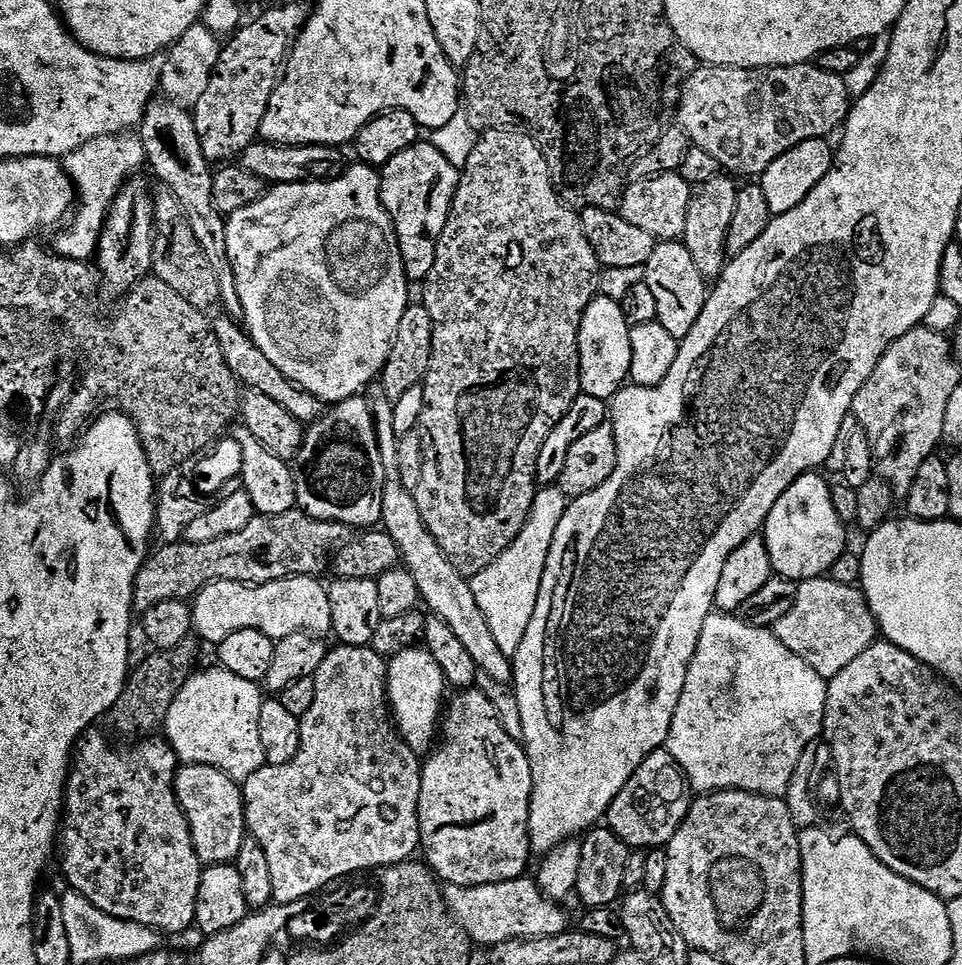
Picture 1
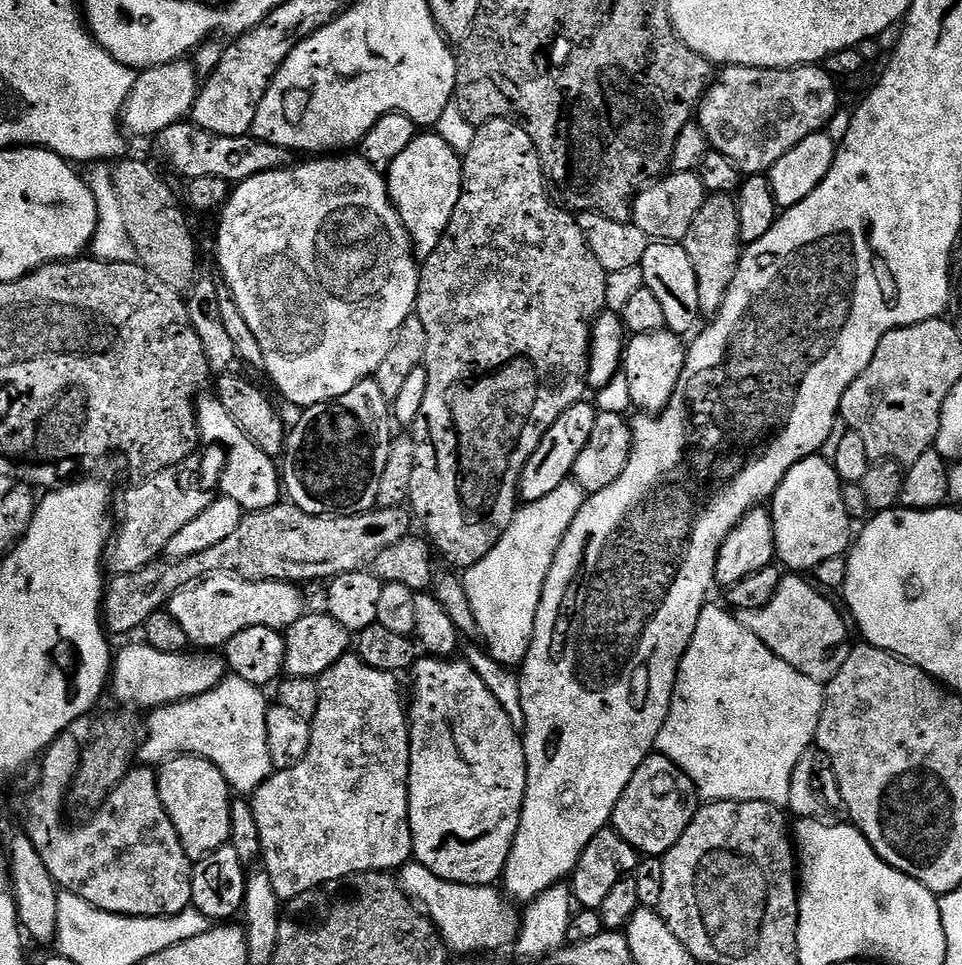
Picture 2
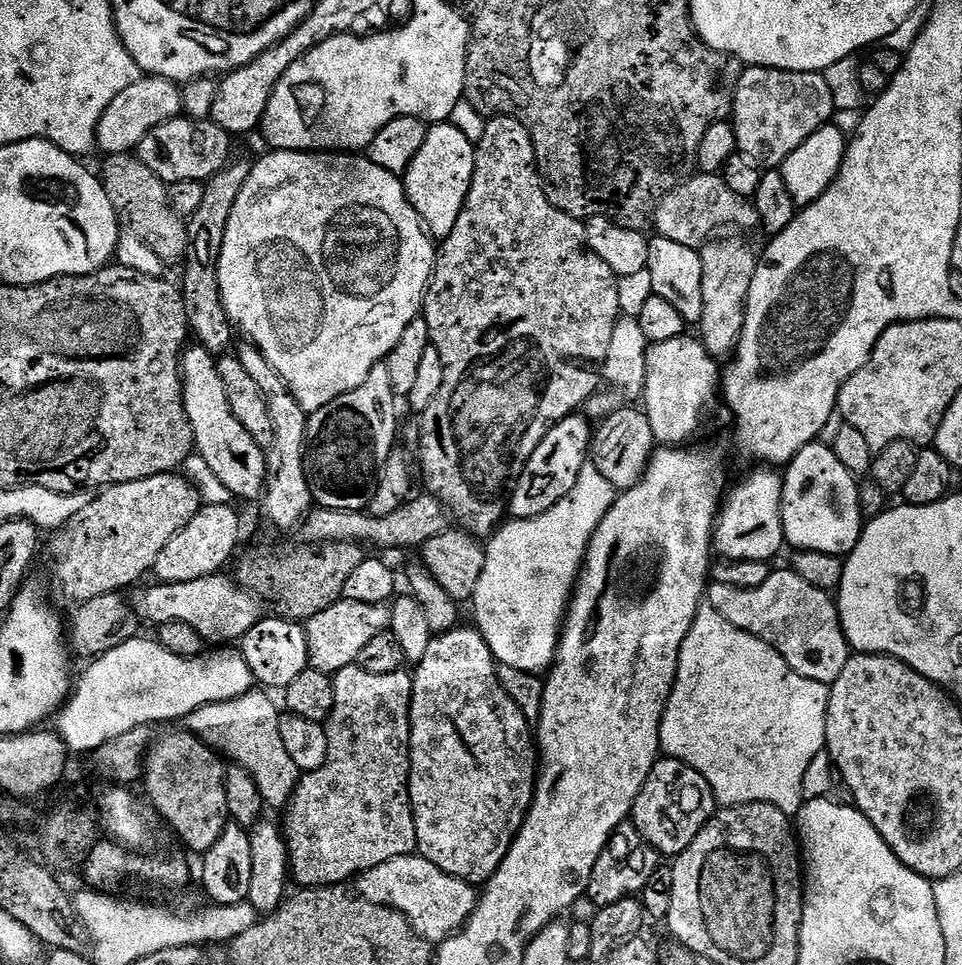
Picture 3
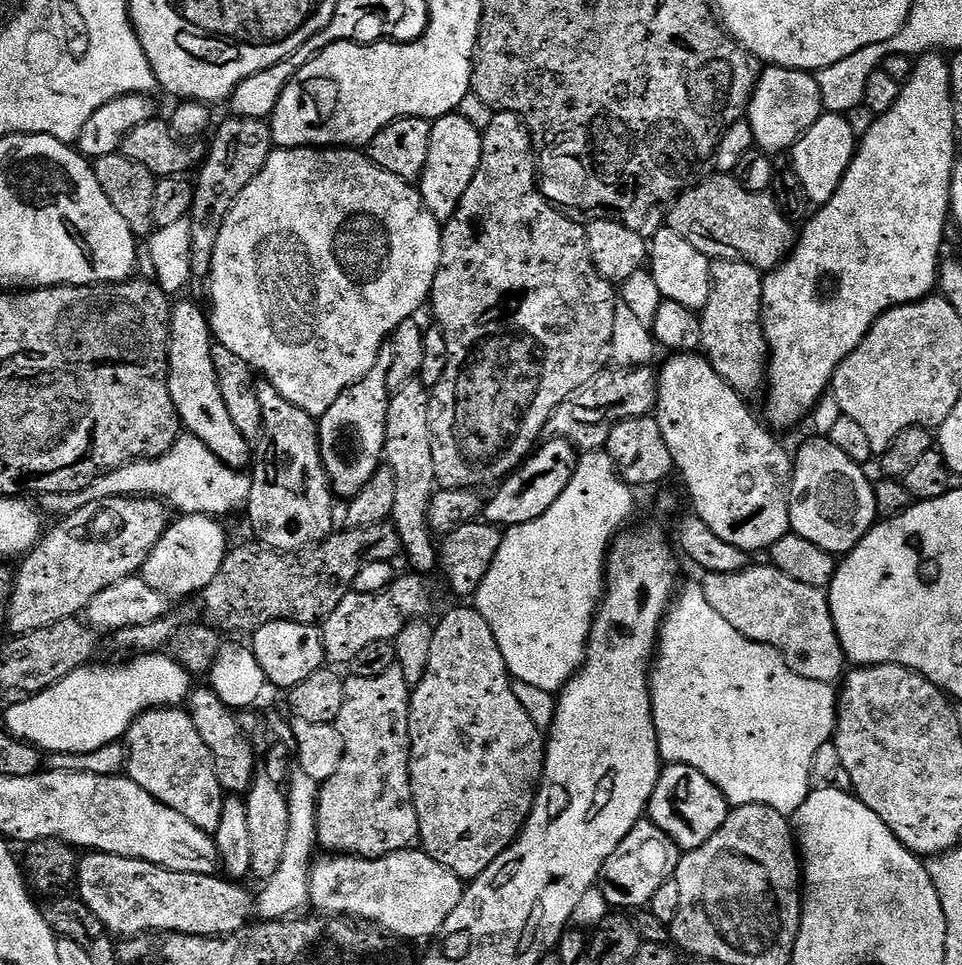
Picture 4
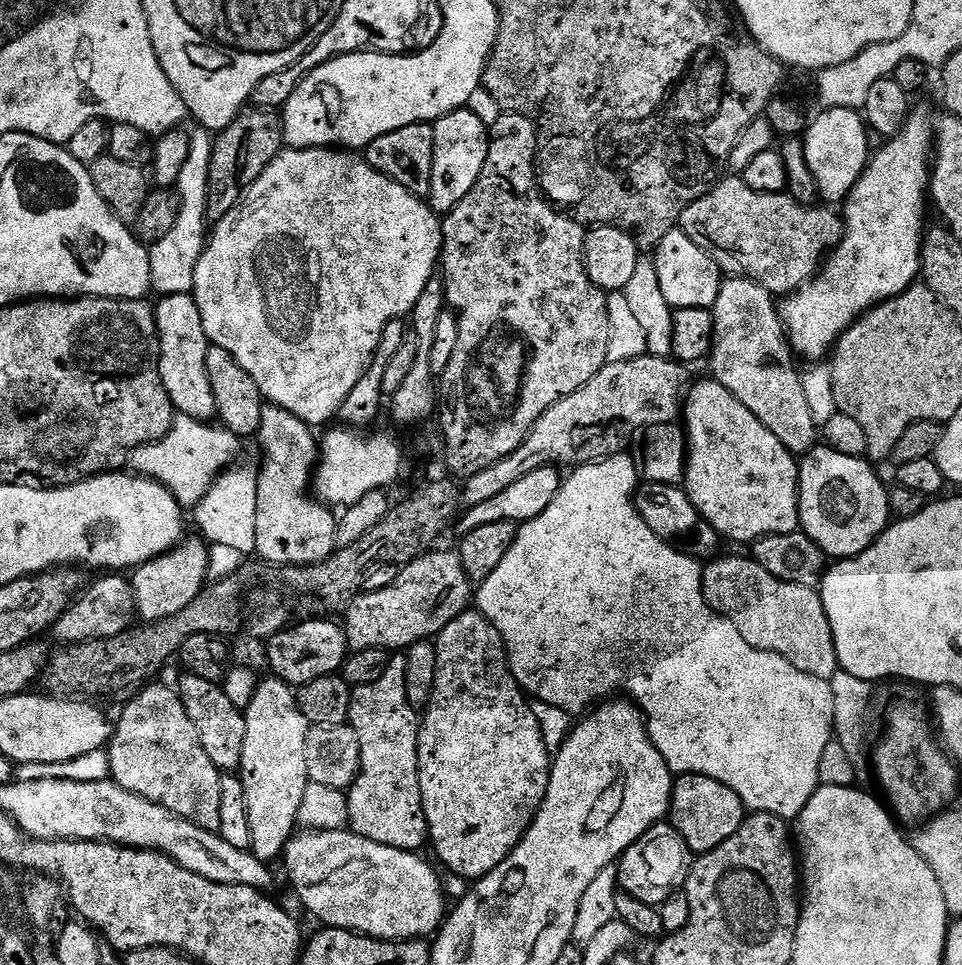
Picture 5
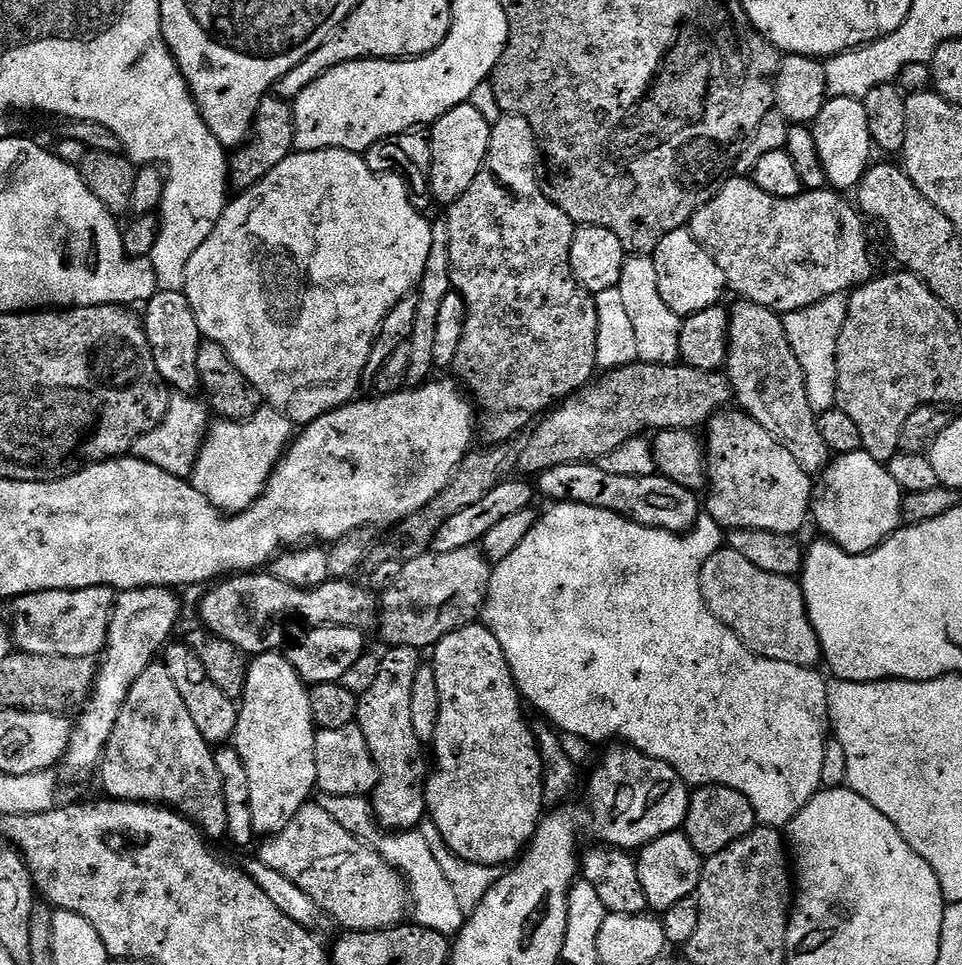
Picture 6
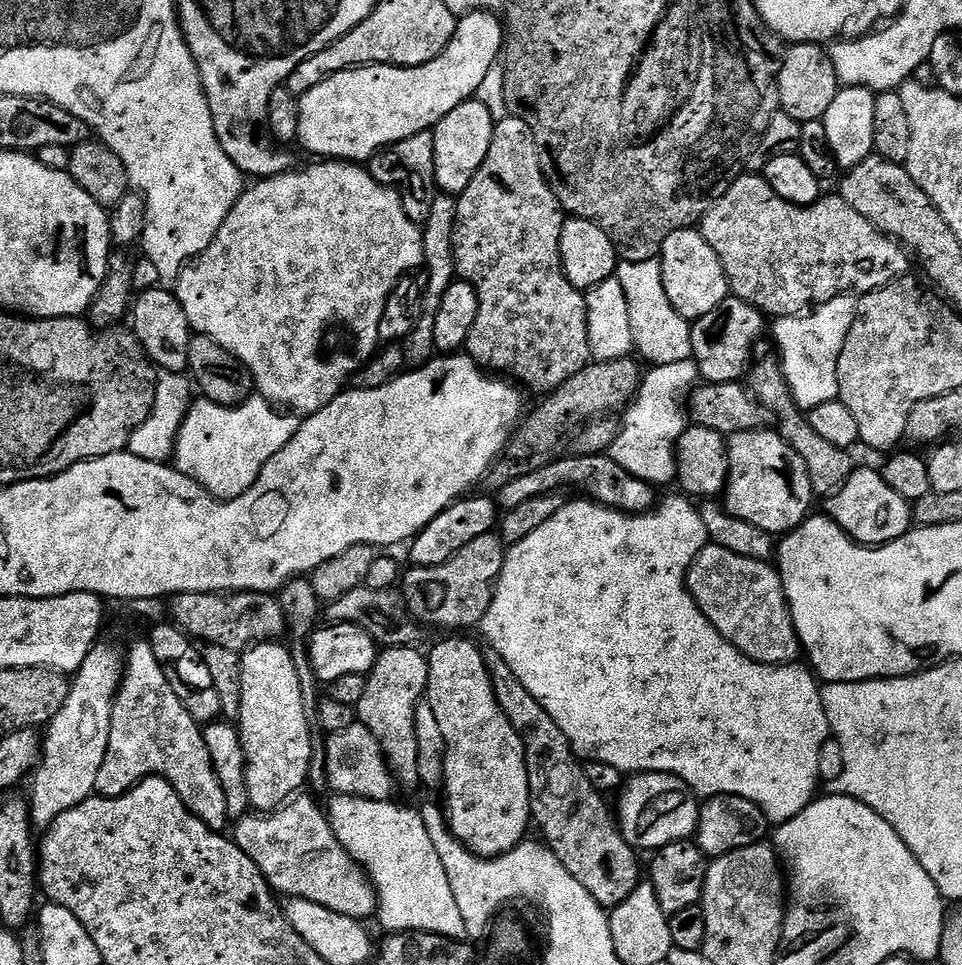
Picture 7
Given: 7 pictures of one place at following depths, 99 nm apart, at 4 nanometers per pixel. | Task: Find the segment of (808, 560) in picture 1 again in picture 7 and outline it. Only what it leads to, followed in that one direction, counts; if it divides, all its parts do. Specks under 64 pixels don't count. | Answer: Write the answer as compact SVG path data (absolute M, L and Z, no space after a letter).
M857 467L833 496L827 497L826 515L861 546L879 546L902 538L913 527L909 501L886 486L883 471Z

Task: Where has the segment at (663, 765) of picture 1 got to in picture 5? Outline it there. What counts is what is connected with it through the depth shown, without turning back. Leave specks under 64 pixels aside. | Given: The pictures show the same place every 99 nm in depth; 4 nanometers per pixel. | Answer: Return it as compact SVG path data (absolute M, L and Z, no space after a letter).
M680 774L675 777L672 785L672 806L670 809L670 823L676 827L678 834L686 842L689 853L703 854L722 846L730 834L742 826L746 809L742 798L730 786L722 786L714 778Z

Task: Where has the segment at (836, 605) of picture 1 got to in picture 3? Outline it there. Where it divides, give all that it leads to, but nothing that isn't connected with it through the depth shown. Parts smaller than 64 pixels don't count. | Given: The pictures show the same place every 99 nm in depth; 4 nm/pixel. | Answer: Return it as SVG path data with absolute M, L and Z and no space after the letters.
M772 570L764 582L752 587L709 583L706 603L718 610L730 626L738 626L738 630L746 630L746 634L754 634L754 638L778 650L802 678L830 686L838 674L846 670L850 645L844 637L844 627L840 625L837 601L829 593L818 590L818 586L802 582L796 572Z

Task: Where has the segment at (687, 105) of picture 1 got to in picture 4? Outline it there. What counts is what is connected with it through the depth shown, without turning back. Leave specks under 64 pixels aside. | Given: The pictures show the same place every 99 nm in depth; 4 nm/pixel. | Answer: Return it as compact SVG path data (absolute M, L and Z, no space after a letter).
M768 66L761 71L758 78L756 89L748 103L746 119L750 130L754 132L756 148L762 152L777 154L776 152L787 153L791 150L804 137L806 130L810 130L810 126L814 126L814 122L818 122L818 118L823 115L825 115L825 110L822 90L818 90L818 82L813 73L802 72L799 68Z

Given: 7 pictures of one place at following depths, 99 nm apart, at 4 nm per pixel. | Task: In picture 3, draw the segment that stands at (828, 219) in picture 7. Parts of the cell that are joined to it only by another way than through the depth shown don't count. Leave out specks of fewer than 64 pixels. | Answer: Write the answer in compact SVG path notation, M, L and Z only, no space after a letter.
M697 174L689 180L677 186L672 192L667 192L660 203L657 204L654 213L655 235L662 238L670 238L670 242L682 242L682 246L690 246L694 249L701 249L709 240L717 235L719 228L728 228L733 224L736 228L756 228L760 223L760 215L756 213L755 203L749 202L745 197L736 196L730 186L726 186L723 175L706 176Z

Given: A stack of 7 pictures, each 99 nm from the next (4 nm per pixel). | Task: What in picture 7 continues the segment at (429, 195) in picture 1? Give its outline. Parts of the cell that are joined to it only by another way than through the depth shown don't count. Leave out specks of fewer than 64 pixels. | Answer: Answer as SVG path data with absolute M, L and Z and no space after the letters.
M475 98L462 102L446 118L436 123L432 132L434 138L434 166L436 167L436 187L444 194L459 194L470 186L470 178L486 162L486 150L490 150L490 138L496 125L490 118L490 110Z

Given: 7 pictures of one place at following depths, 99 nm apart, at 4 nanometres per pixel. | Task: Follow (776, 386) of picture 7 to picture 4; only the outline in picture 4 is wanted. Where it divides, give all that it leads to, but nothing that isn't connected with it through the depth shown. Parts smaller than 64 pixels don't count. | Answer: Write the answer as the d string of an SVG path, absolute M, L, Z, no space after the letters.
M712 260L712 293L708 304L702 309L702 342L700 348L703 355L714 366L716 373L745 398L752 398L756 391L763 389L766 384L770 353L768 340L764 336L764 327L760 321L762 310L762 273L754 266L741 260Z

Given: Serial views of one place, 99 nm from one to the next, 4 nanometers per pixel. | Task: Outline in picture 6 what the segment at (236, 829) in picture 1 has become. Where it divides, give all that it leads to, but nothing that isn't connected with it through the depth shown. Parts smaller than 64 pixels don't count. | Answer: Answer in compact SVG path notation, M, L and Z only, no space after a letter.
M153 662L134 682L118 722L110 734L110 742L104 747L104 758L100 762L98 777L104 787L103 795L114 800L130 800L137 804L155 804L171 808L185 820L195 824L209 841L224 840L228 835L226 822L226 794L222 794L222 774L218 774L213 745L202 738L198 725L190 719L186 702L174 686L170 674L166 674L163 663Z

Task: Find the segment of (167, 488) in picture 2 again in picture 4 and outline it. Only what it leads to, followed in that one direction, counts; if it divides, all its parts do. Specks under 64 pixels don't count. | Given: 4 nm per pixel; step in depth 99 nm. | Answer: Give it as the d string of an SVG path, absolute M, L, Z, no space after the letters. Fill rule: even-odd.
M124 496L124 497L114 497L114 498L110 498L109 500L102 501L98 505L98 508L97 508L97 505L85 503L83 506L77 507L75 512L73 512L71 514L68 514L68 515L65 515L63 517L63 519L61 519L61 520L64 520L64 521L62 521L61 524L58 525L57 528L53 530L53 532L52 532L52 529L51 529L51 531L49 531L47 533L47 535L45 535L43 537L43 540L39 544L37 544L36 547L32 549L31 552L27 553L27 555L25 555L23 557L23 559L21 559L19 561L19 564L21 563L20 564L20 569L17 567L15 569L15 572L14 572L14 583L13 583L13 586L12 586L12 597L10 597L10 599L8 599L8 618L7 618L7 621L6 621L6 627L9 628L9 630L10 630L9 633L11 633L12 636L25 636L26 634L30 634L34 630L42 630L46 626L54 626L54 622L62 622L63 620L71 620L73 618L79 617L81 615L81 613L83 613L85 611L85 609L87 609L88 603L91 602L91 600L94 597L96 597L98 594L102 594L102 590L106 590L106 586L114 586L114 582L122 582L126 578L130 578L131 576L137 575L137 573L139 573L141 571L141 569L143 569L144 563L146 562L146 558L150 558L150 550L154 550L154 546L158 542L158 538L162 538L162 534L164 533L164 531L166 529L168 529L168 525L170 523L170 515L168 516L168 512L170 513L170 508L169 508L169 505L167 503L165 503L164 500L162 500L162 499L155 499L155 498L129 498L127 496ZM98 508L99 508L99 511L104 511L106 515L113 516L113 518L116 519L116 533L114 533L113 536L109 538L109 540L95 540L94 537L88 536L88 527L91 526L92 519L95 518L96 512L98 512Z

